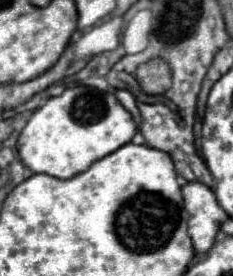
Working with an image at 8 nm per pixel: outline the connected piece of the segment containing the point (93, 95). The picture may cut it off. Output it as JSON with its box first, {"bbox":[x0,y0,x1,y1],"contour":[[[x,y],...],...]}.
{"bbox":[18,86,136,178],"contour":[[[76,86],[50,98],[32,114],[20,132],[18,154],[24,166],[32,172],[42,172],[54,178],[72,178],[84,172],[92,162],[128,144],[134,134],[136,122],[130,112],[118,104],[114,94],[90,86]]]}

